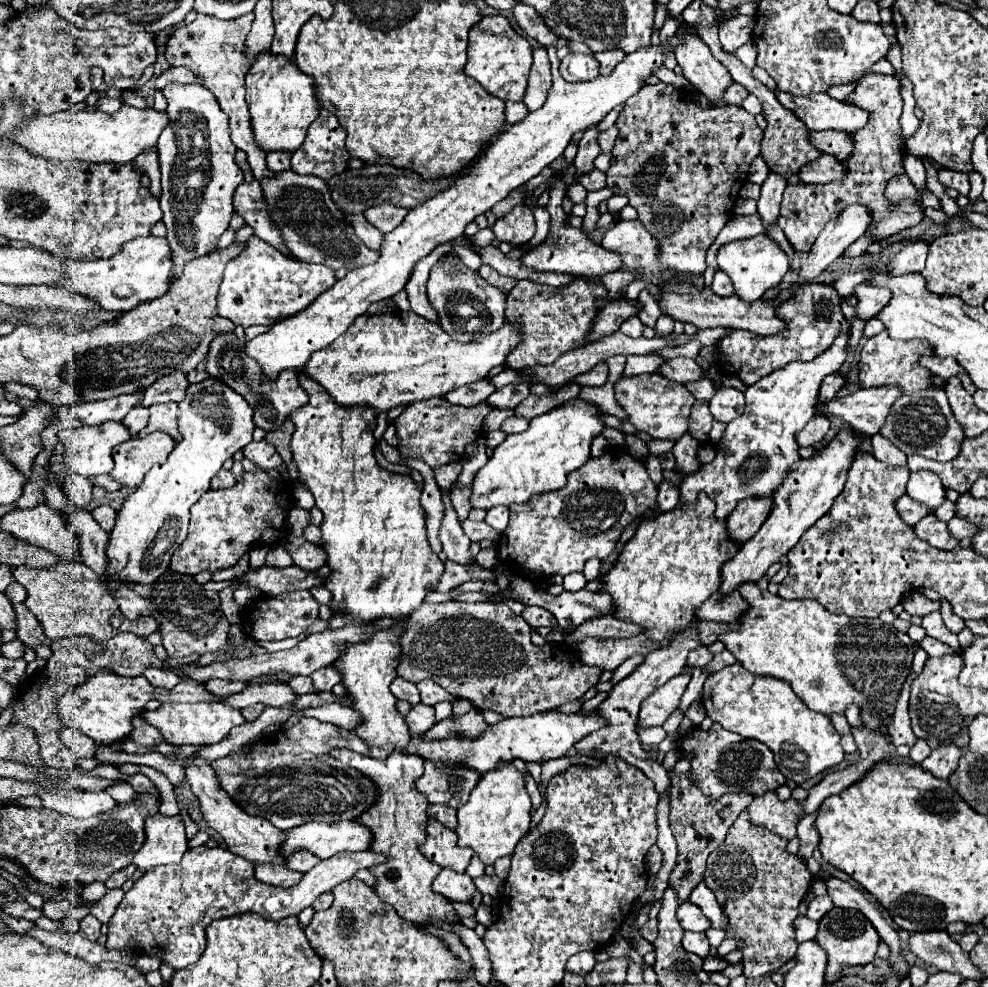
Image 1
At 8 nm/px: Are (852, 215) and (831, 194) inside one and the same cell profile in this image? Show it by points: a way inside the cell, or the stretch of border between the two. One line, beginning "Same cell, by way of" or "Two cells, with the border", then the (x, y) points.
Two cells, with the border (817, 236), (823, 231), (829, 220), (838, 216), (839, 212), (843, 211), (843, 208), (854, 203), (867, 203), (867, 206), (871, 208), (872, 226)

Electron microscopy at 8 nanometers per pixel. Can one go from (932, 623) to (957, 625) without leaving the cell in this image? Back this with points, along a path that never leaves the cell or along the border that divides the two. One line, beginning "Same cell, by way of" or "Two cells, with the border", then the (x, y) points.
Two cells, with the border (940, 611), (945, 626), (947, 626), (947, 628), (951, 630), (951, 632), (958, 634)

